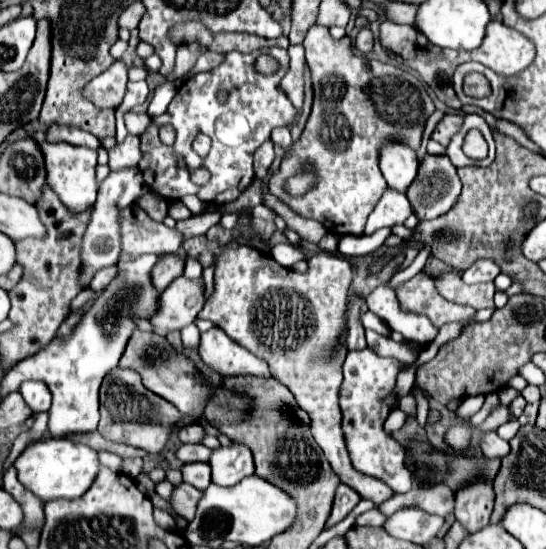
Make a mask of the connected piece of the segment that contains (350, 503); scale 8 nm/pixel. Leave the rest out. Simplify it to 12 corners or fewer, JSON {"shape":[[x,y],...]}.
{"shape":[[338,485],[326,525],[336,525],[358,505],[360,495]]}

